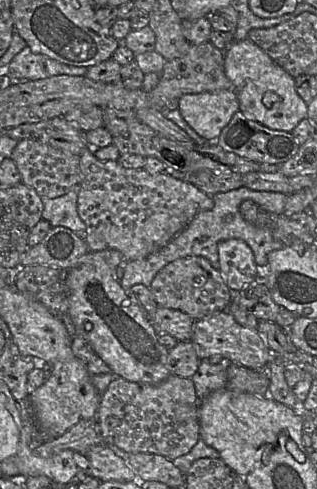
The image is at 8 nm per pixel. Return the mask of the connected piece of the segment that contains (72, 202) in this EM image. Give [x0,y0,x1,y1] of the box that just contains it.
[41,183,86,232]

